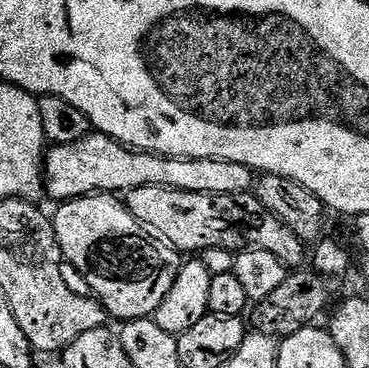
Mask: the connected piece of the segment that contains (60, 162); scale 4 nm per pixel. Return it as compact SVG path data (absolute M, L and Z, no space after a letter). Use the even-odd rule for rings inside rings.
M90 133L77 143L58 143L48 148L45 160L45 189L48 198L64 201L94 193L128 193L137 187L169 187L208 195L244 195L255 187L255 172L247 165L218 159L173 159L134 151L116 143L109 135Z

